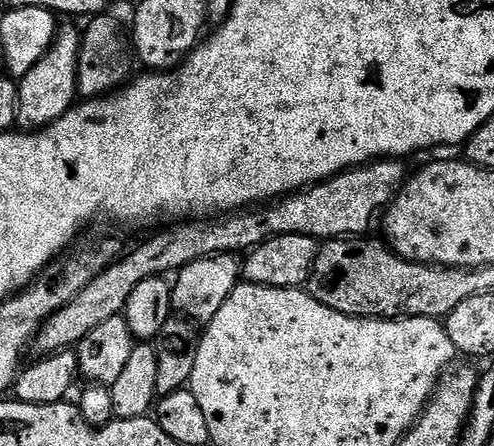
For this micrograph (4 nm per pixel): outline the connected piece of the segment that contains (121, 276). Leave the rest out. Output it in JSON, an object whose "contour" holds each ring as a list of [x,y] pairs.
{"contour":[[[395,157],[377,159],[374,163],[351,167],[332,179],[323,179],[262,205],[219,213],[214,217],[199,217],[194,221],[176,222],[179,223],[176,227],[157,232],[148,243],[133,248],[128,255],[127,252],[120,254],[100,275],[93,277],[93,281],[89,281],[77,297],[54,311],[35,335],[34,354],[42,357],[78,348],[82,339],[89,337],[97,325],[126,312],[129,293],[133,293],[141,281],[178,273],[182,267],[198,259],[210,255],[246,253],[278,235],[308,235],[317,241],[366,236],[370,232],[367,230],[374,223],[376,226],[377,220],[390,207],[391,200],[398,195],[399,188],[405,182],[403,167],[399,163],[402,162]]]}

